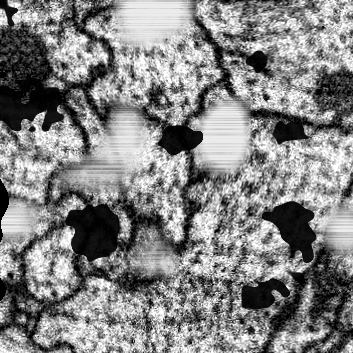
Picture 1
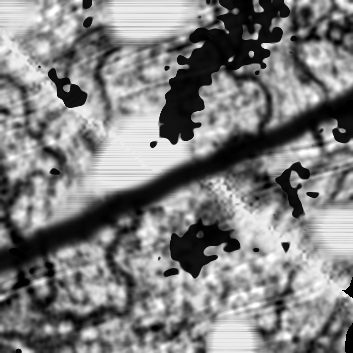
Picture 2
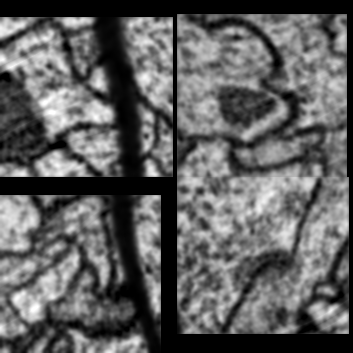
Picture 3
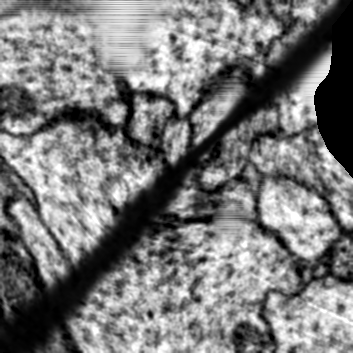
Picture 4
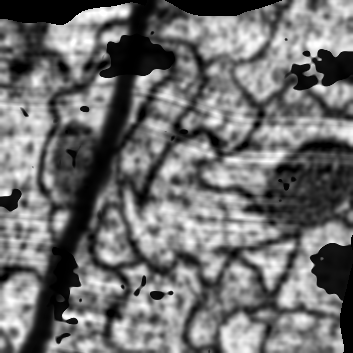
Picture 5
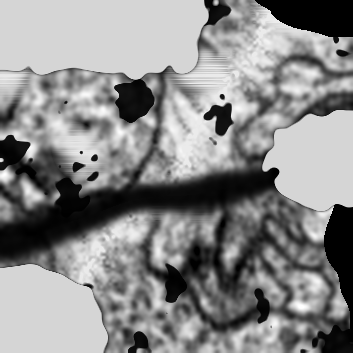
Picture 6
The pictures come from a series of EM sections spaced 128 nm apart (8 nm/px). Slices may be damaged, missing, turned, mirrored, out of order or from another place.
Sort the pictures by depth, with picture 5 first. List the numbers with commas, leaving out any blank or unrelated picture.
5, 2, 3, 6, 1, 4

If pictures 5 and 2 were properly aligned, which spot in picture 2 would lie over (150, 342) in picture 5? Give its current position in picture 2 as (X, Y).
(94, 313)

